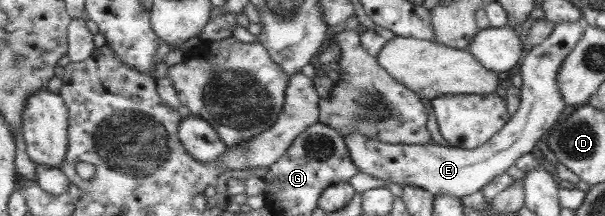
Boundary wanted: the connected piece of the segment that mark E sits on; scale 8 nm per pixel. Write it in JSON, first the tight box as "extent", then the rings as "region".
{"extent":[343,19,588,200],"region":[[[583,19],[556,24],[551,35],[542,44],[534,46],[532,51],[522,59],[522,65],[520,65],[520,74],[522,76],[520,106],[514,115],[510,116],[510,119],[500,128],[500,131],[495,133],[484,145],[476,147],[474,150],[466,150],[436,143],[424,145],[380,143],[380,141],[370,139],[369,136],[362,135],[361,132],[350,133],[350,135],[343,135],[343,138],[354,166],[358,169],[358,172],[372,175],[374,179],[380,179],[385,186],[388,186],[389,183],[400,185],[400,187],[410,185],[410,187],[414,186],[428,191],[433,197],[436,197],[436,195],[452,195],[452,197],[461,200],[464,195],[480,191],[496,175],[506,174],[507,169],[515,165],[522,155],[535,151],[540,137],[548,130],[552,130],[563,118],[567,104],[563,103],[562,97],[558,92],[556,79],[558,69],[572,52],[572,49],[578,44],[587,26],[588,24]]]}

